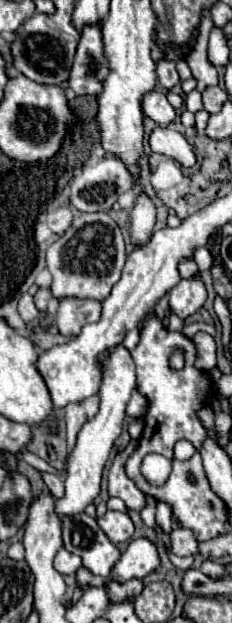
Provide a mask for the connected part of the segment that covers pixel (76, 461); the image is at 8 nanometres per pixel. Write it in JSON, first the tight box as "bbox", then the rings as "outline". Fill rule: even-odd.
{"bbox":[55,344,137,520],"outline":[[[117,344],[117,346],[109,348],[107,352],[103,352],[97,358],[97,362],[103,370],[101,372],[101,386],[99,386],[99,392],[97,392],[97,396],[101,400],[99,412],[95,414],[95,418],[91,418],[83,424],[83,428],[79,430],[79,436],[77,436],[77,444],[67,456],[67,462],[65,462],[65,470],[67,470],[65,494],[63,494],[63,498],[55,498],[55,514],[59,516],[59,520],[81,514],[85,510],[85,506],[95,502],[95,498],[99,496],[103,468],[109,460],[109,454],[113,450],[115,440],[123,432],[125,406],[131,398],[131,392],[137,388],[135,362],[131,358],[131,352],[123,344]]]}

